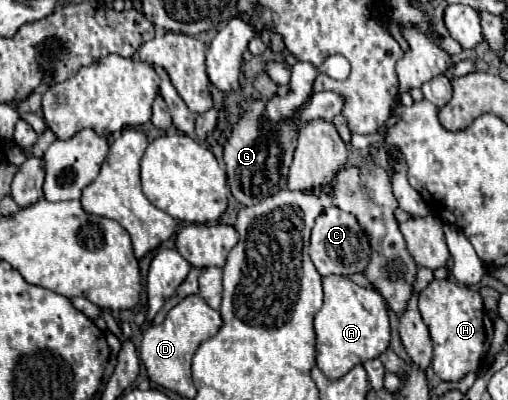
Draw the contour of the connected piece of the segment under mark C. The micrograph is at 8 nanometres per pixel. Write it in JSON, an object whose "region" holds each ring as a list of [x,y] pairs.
{"region":[[[326,207],[324,215],[316,219],[316,225],[312,229],[312,239],[310,239],[310,259],[316,265],[320,275],[354,275],[354,273],[364,273],[372,257],[372,247],[370,247],[370,237],[366,231],[360,227],[358,219],[350,213],[340,211],[338,207]]]}

